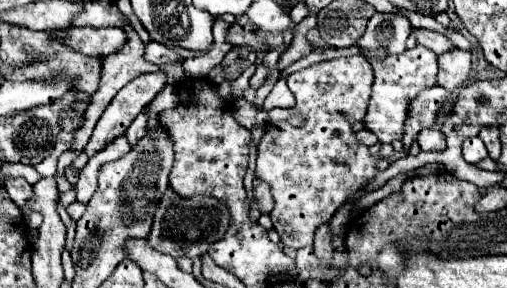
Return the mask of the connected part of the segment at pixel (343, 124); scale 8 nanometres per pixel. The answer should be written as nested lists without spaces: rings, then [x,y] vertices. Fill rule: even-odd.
[[[363,55],[339,57],[339,59],[315,63],[307,69],[291,73],[287,77],[287,85],[289,85],[291,93],[295,95],[297,103],[291,109],[275,107],[269,111],[269,119],[265,123],[263,137],[257,145],[255,175],[261,181],[269,183],[269,187],[271,187],[271,195],[275,199],[275,207],[269,213],[269,217],[273,221],[273,229],[279,233],[285,247],[299,249],[299,247],[311,245],[315,229],[319,225],[327,223],[333,217],[333,213],[349,197],[353,197],[357,191],[365,189],[373,181],[373,177],[379,173],[377,163],[381,157],[371,155],[369,147],[363,145],[361,141],[357,141],[355,131],[353,131],[353,123],[363,121],[363,117],[365,117],[367,101],[369,101],[371,85],[373,85],[373,69]],[[293,113],[301,113],[305,117],[305,125],[301,129],[287,123],[287,117]]]

